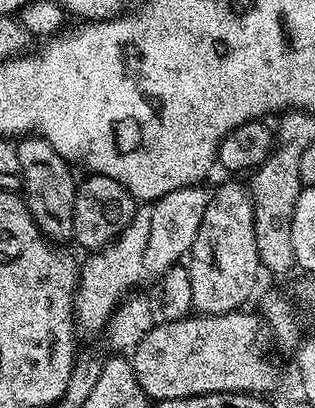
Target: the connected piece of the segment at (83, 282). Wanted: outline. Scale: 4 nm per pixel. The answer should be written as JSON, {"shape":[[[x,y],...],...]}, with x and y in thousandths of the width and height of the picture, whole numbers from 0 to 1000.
{"shape":[[[635,456],[568,461],[498,490],[448,498],[375,586],[349,591],[333,608],[270,625],[279,630],[260,637],[248,657],[248,703],[235,728],[235,782],[257,816],[327,816],[356,762],[378,750],[384,735],[422,711],[454,708],[444,706],[454,696],[470,696],[479,686],[505,689],[530,657],[568,650],[606,620],[616,583],[629,583],[629,554],[641,554],[641,525],[654,525],[667,488],[663,473],[648,473],[641,463]]]}

